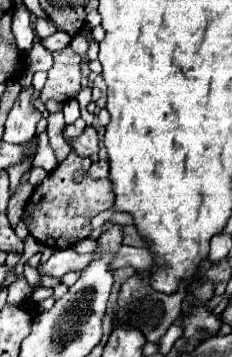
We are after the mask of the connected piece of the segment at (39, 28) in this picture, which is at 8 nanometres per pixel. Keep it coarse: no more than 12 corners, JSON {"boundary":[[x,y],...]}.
{"boundary":[[37,19],[35,33],[49,37],[57,33],[51,19]]}

